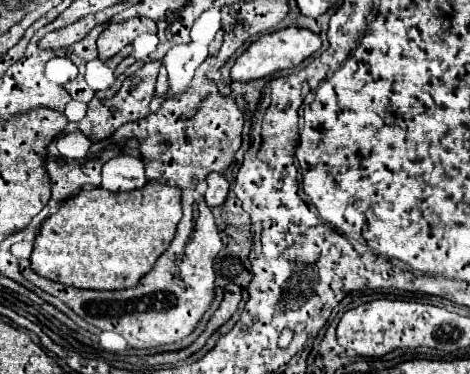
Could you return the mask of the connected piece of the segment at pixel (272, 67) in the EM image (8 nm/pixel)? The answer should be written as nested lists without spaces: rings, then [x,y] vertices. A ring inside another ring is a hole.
[[[286,27],[286,29],[280,29],[276,33],[262,35],[240,57],[236,57],[236,61],[230,69],[230,77],[232,77],[232,81],[248,83],[248,81],[272,75],[276,71],[290,69],[290,65],[300,65],[306,57],[314,55],[320,47],[322,47],[322,41],[316,33],[312,33],[308,29],[300,29],[300,27]]]

